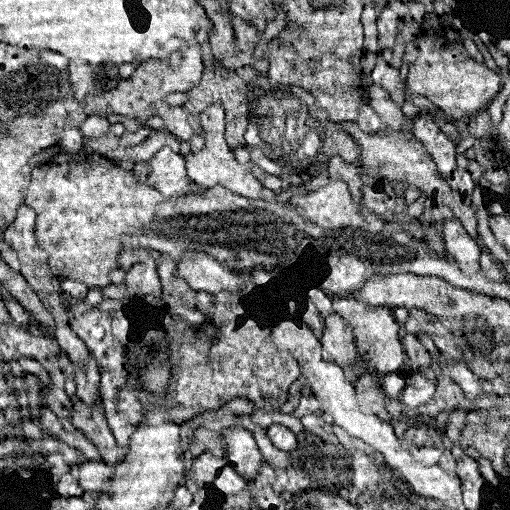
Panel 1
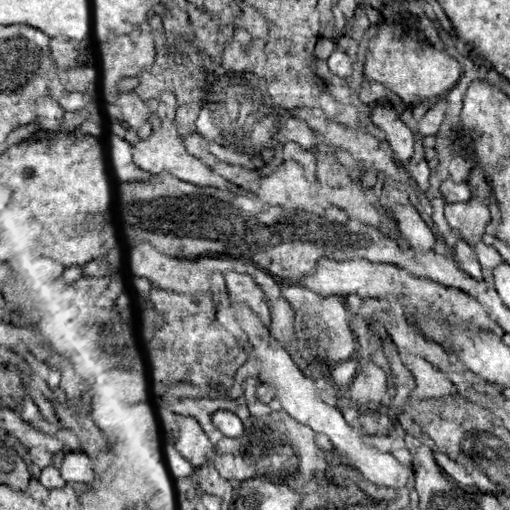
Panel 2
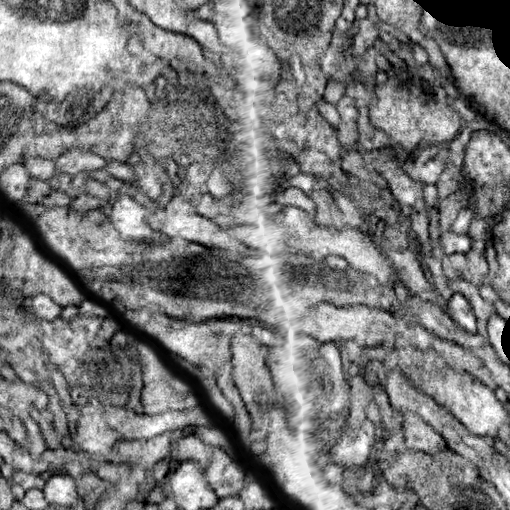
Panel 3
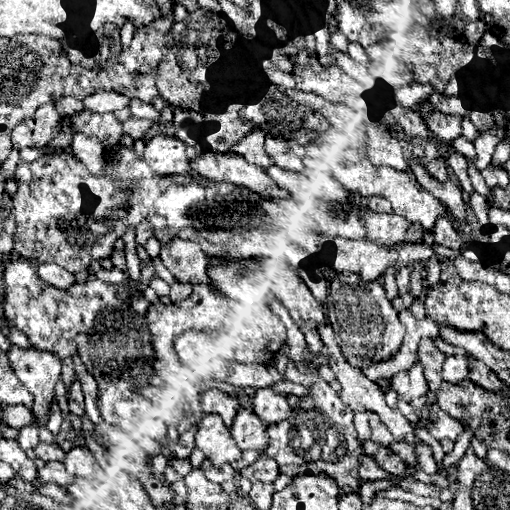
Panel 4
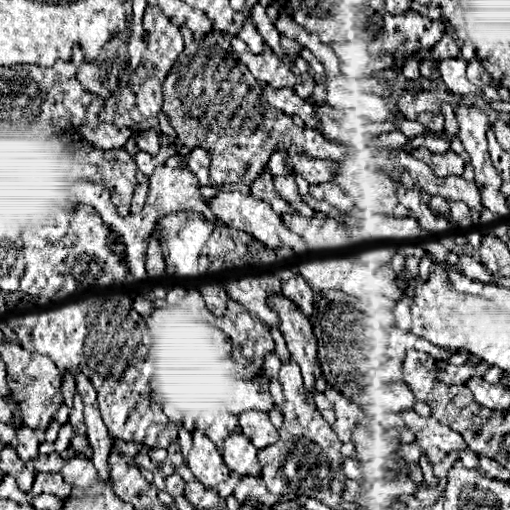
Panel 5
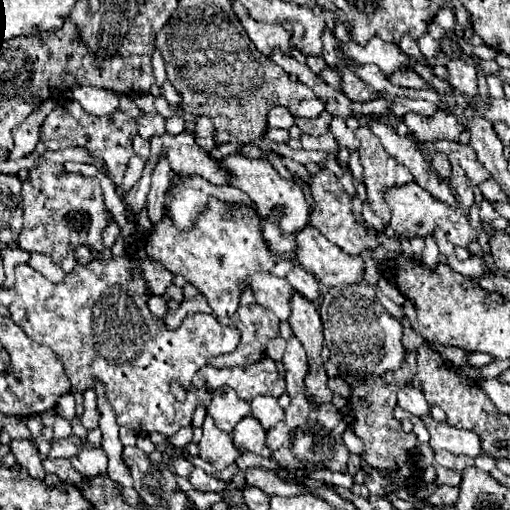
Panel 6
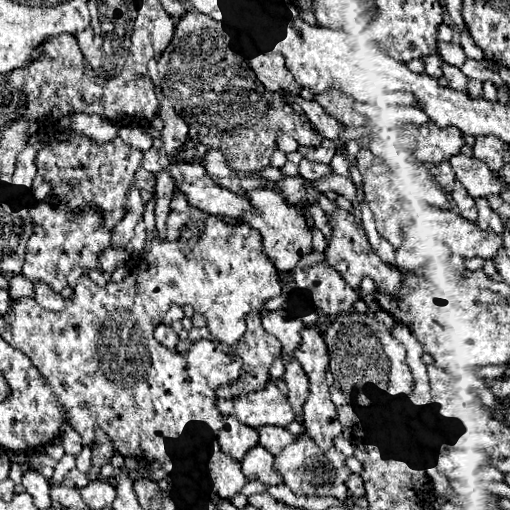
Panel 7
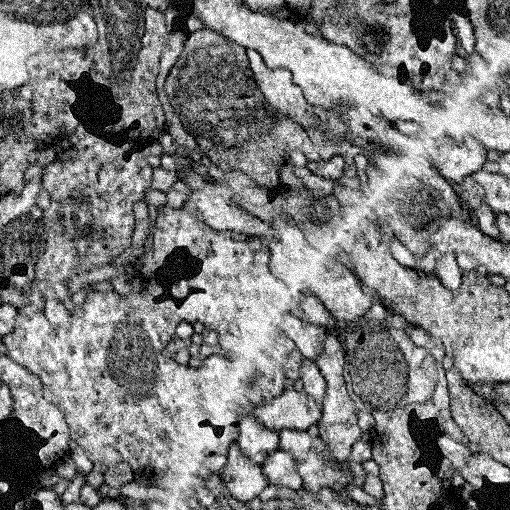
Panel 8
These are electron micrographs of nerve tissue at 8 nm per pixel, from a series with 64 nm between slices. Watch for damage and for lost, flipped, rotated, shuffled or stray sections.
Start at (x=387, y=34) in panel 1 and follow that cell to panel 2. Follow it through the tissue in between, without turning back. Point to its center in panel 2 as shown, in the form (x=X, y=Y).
(x=348, y=3)

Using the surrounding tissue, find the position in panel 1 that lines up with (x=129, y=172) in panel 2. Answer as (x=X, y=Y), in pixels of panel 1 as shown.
(x=185, y=186)

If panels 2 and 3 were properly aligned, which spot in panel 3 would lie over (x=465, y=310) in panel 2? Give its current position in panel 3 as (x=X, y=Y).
(x=458, y=363)

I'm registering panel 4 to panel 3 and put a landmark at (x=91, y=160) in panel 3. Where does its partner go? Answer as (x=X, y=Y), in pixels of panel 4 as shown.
(x=120, y=100)

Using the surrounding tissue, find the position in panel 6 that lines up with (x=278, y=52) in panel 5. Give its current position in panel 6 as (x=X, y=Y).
(x=273, y=12)

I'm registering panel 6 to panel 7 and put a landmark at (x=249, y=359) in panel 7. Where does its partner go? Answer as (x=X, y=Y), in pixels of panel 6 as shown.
(x=245, y=330)

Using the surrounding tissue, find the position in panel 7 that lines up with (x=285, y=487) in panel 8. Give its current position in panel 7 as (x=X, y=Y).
(x=266, y=482)

